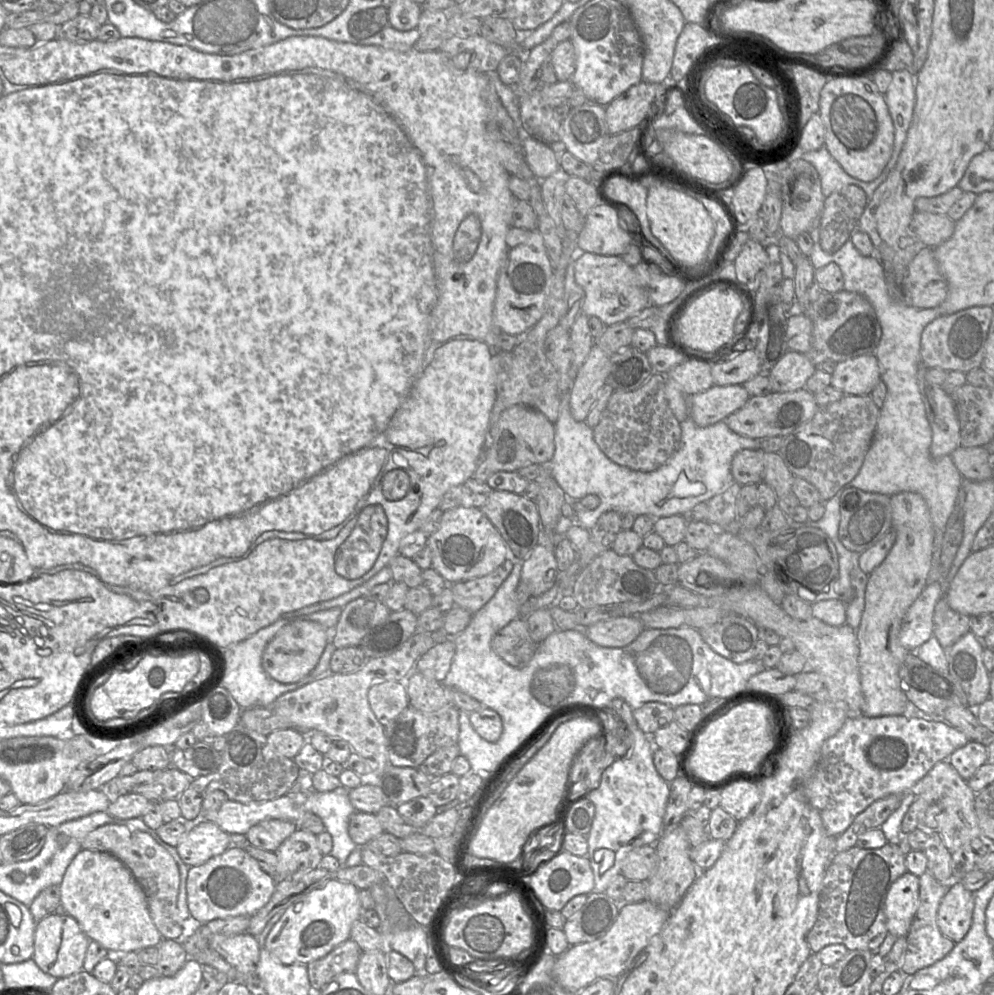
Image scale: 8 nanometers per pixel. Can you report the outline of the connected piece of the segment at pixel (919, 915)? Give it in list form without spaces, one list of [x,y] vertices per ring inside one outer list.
[[[928,871],[919,877],[918,908],[906,935],[907,948],[901,966],[901,972],[904,975],[911,975],[931,966],[944,958],[953,949],[955,942],[944,936],[937,925],[938,908],[949,885],[940,883]]]

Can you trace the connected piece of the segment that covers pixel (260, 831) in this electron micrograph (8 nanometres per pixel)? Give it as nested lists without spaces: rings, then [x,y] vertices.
[[[268,819],[252,826],[245,836],[251,845],[274,852],[297,829],[294,821]]]

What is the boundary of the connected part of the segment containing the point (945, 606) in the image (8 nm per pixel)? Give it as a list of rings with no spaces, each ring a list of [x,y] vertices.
[[[945,596],[941,597],[934,610],[933,636],[944,649],[950,648],[970,631],[970,616],[953,610]]]

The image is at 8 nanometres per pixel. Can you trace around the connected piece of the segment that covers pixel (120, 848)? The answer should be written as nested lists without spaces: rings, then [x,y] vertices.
[[[109,823],[89,832],[82,841],[82,849],[108,852],[123,862],[142,887],[147,898],[150,917],[163,939],[184,938],[190,928],[178,915],[179,868],[171,854],[150,834],[126,825]]]

